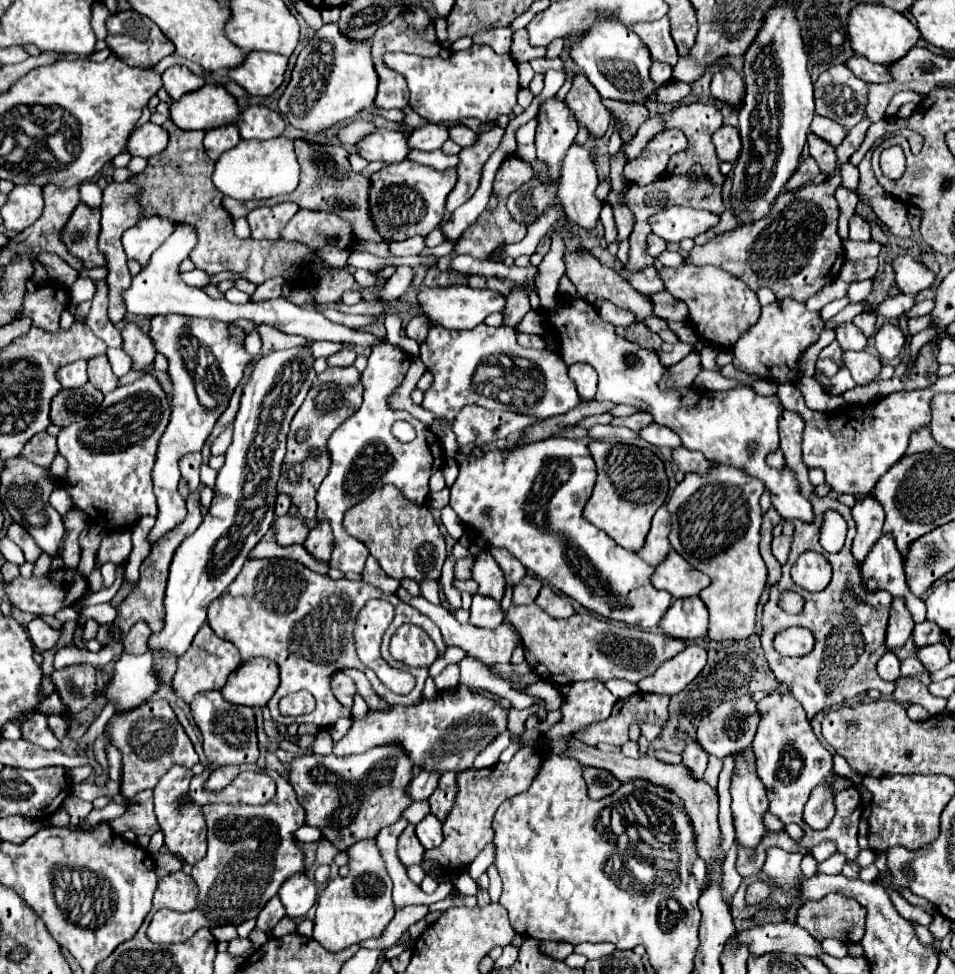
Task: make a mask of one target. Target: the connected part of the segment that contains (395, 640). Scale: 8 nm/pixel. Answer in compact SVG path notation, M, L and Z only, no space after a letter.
M403 624L391 638L391 654L407 666L431 666L437 660L437 648L429 634L413 624Z

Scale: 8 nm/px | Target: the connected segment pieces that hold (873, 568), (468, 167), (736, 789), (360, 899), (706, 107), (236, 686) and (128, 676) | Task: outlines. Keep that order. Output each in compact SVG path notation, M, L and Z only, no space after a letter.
M881 536L861 566L861 584L869 592L887 590L891 596L899 596L907 602L907 608L915 622L925 620L925 602L913 596L905 584L903 560L891 536Z
M495 126L491 132L479 134L477 144L469 148L461 148L459 164L457 164L457 186L447 196L447 212L453 212L457 206L465 204L481 182L481 170L487 158L497 150L505 136L505 128Z
M751 748L737 756L737 772L731 782L731 796L737 842L745 848L757 848L759 840L763 840L767 834L763 816L767 814L769 800L761 780L755 774L755 754Z
M375 838L353 844L347 854L351 870L349 876L331 880L317 900L313 938L329 952L341 952L367 938L379 938L395 914L391 900L391 878L385 870L385 862L375 844Z
M695 102L695 104L675 108L671 112L671 116L667 114L665 118L667 118L667 128L679 128L687 136L687 148L683 152L677 152L675 156L671 156L669 170L665 170L665 176L687 174L693 164L701 164L703 172L711 178L713 184L723 184L725 176L719 172L719 160L717 160L717 154L715 154L715 148L713 148L713 142L711 142L711 134L721 126L721 112L711 104Z
M251 658L231 672L221 694L239 706L265 706L279 686L279 668L273 660Z
M123 654L115 662L115 674L107 690L109 702L115 704L117 712L127 712L147 702L157 692L157 676L153 670L153 654L143 656Z

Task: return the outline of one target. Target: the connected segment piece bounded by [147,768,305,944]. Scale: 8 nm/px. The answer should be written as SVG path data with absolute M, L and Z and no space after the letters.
M265 768L265 774L271 776L275 780L275 784L277 784L275 798L269 800L269 804L263 804L263 806L207 804L207 806L203 806L203 814L205 814L207 828L209 828L209 832L207 832L209 848L207 848L207 856L203 860L199 860L193 866L193 872L191 872L191 876L195 878L195 882L199 886L199 906L197 906L197 910L187 912L187 914L155 914L151 924L149 924L149 930L147 930L147 936L153 942L165 942L165 944L185 942L201 926L215 928L215 926L221 926L221 924L241 924L245 920L257 918L259 912L263 910L263 906L277 894L281 884L291 874L297 874L297 872L305 870L303 868L303 854L301 854L297 842L291 836L293 830L297 830L299 826L305 824L305 812L303 812L301 804L297 802L295 790L291 788L291 784L287 784L285 778L281 778L275 770L267 770L267 768Z

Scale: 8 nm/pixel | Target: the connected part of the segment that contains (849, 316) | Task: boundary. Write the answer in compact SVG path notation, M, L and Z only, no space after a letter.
M866 300L855 304L849 304L843 311L831 318L829 321L825 322L825 328L836 328L842 323L852 322L856 315L866 309L867 305L868 303Z

